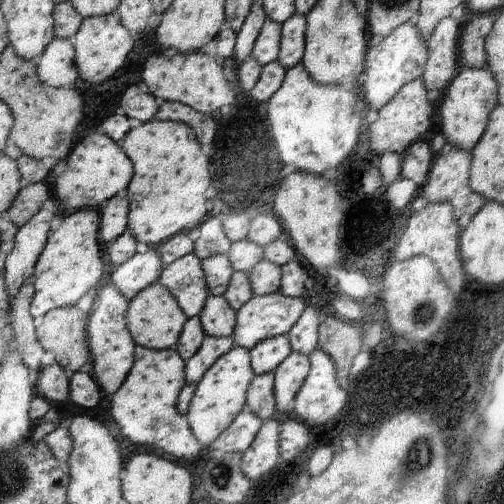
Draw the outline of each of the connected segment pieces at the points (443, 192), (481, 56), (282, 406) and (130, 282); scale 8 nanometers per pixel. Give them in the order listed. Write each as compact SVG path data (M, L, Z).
M446 144L446 147L440 153L435 154L427 182L421 188L420 194L426 202L428 204L431 204L431 202L451 202L458 218L463 218L463 216L474 218L478 215L486 207L488 199L471 188L473 160L473 152L467 152L463 148Z
M496 12L478 13L471 22L466 24L460 42L462 66L488 67L487 36L490 36L491 32L494 31L497 17Z
M293 352L275 372L275 397L279 412L294 410L294 403L310 376L309 355Z
M150 246L145 254L135 254L126 264L112 269L110 280L133 300L145 288L159 283L164 268L161 256Z

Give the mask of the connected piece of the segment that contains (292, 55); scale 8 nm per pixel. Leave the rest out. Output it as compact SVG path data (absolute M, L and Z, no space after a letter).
M295 14L282 24L282 43L278 62L287 70L304 60L308 23L305 16Z

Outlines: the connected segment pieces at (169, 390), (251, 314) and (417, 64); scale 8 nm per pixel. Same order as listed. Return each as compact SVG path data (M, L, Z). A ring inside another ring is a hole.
M139 345L136 354L137 360L124 387L112 399L113 426L117 422L123 436L137 444L163 450L177 458L195 458L206 447L193 433L188 416L177 408L181 392L188 384L187 361L175 348L156 350Z
M281 292L255 296L243 304L243 308L238 311L238 324L232 338L235 340L235 344L251 351L258 343L263 343L265 340L270 340L275 336L290 335L290 331L301 320L306 308L303 298L289 298Z
M415 21L398 27L391 36L383 39L367 54L366 71L364 72L367 80L363 84L365 87L364 101L367 106L378 112L381 111L381 108L390 104L391 100L394 100L407 84L424 77L429 60L430 44Z

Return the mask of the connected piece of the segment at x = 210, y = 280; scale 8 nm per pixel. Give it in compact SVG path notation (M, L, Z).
M215 254L203 259L202 268L211 295L224 296L236 272L228 254Z

